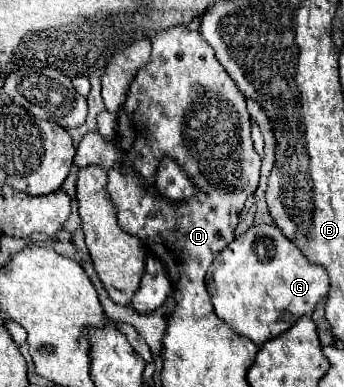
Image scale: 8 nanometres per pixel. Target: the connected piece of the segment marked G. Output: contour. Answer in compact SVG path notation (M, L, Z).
M267 223L251 225L227 245L215 257L209 281L209 293L217 315L227 321L235 333L255 341L255 345L263 345L287 331L293 325L291 321L311 313L327 291L327 271L307 261L295 241L287 239L277 225Z

